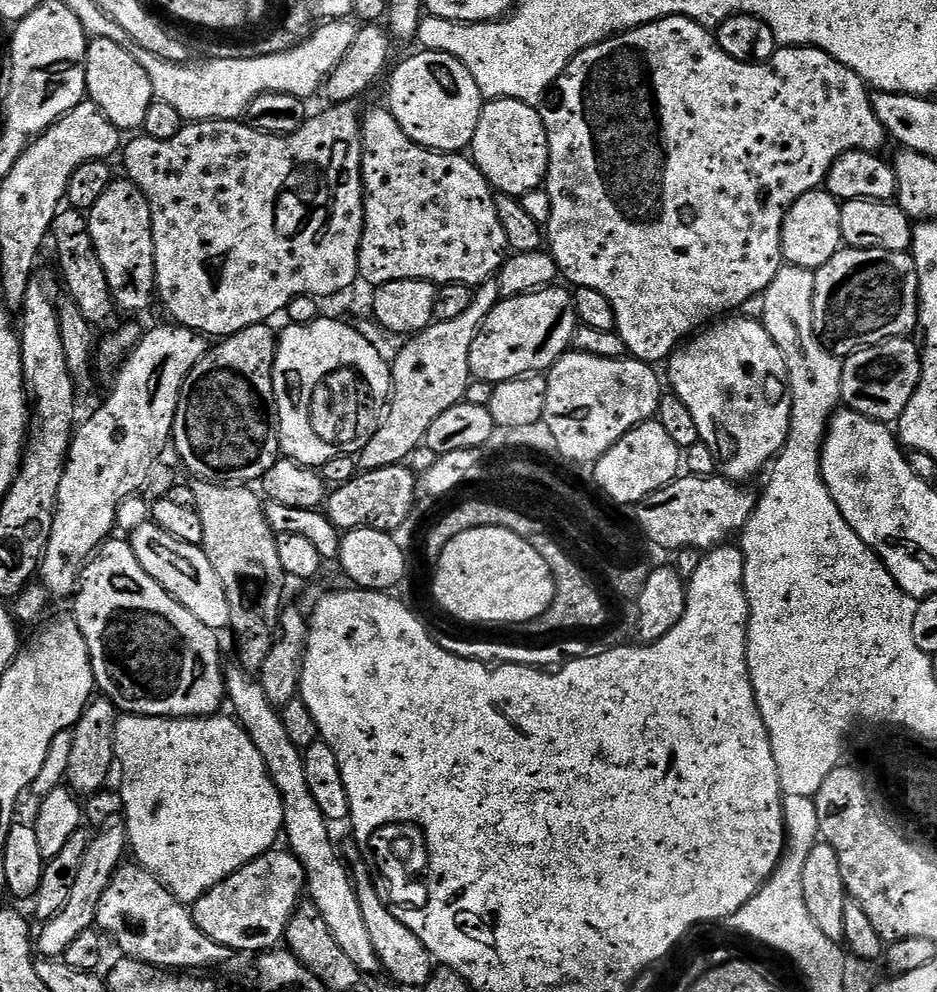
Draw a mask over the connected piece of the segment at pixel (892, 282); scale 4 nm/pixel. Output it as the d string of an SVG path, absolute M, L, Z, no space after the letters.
M841 247L820 268L815 269L814 334L833 356L841 358L866 346L917 331L920 318L920 287L914 258L908 252L862 250Z

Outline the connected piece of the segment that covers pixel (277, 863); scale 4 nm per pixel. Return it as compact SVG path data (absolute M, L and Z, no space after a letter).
M280 851L265 852L257 860L250 861L191 905L192 917L202 934L236 954L267 952L285 939L287 926L301 907L300 896L302 900L306 881L298 858L291 851Z

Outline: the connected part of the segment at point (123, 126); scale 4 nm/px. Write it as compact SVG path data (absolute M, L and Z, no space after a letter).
M93 39L88 45L85 66L87 95L91 103L97 104L102 114L106 114L106 118L110 118L110 122L115 128L119 128L121 133L132 134L143 129L147 111L150 110L154 97L150 78L146 78L146 70L142 70L142 66L134 62L134 54L118 46L118 42Z

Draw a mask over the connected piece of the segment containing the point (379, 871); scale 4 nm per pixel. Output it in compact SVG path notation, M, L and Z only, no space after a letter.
M384 820L384 824L376 824L374 832L368 832L368 836L355 838L354 843L360 848L360 855L363 859L368 871L372 873L378 894L382 898L382 902L387 908L397 908L404 912L425 912L432 904L432 840L428 840L428 828L424 828L424 824L415 824L414 822L406 822L404 820Z

